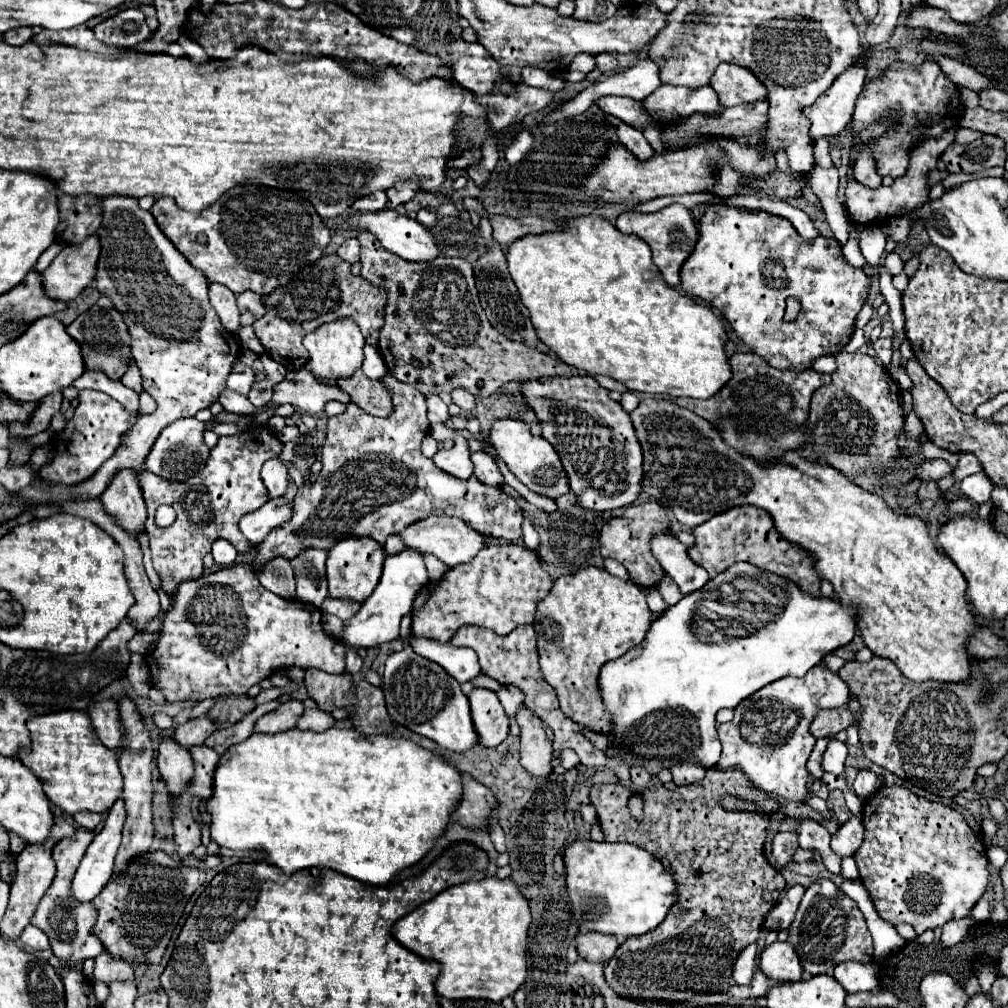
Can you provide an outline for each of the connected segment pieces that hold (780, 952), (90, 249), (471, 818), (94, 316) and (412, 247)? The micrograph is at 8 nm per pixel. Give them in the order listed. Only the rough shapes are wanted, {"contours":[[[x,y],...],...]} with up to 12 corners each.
{"contours":[[[774,942],[760,954],[760,970],[780,982],[802,978],[790,942]],[[98,234],[66,246],[42,274],[50,298],[70,302],[90,286]],[[468,774],[454,818],[464,828],[488,830],[496,798]],[[114,308],[68,326],[84,366],[112,380],[128,368],[128,332]],[[394,210],[356,214],[392,254],[432,262],[440,248],[426,226]]]}

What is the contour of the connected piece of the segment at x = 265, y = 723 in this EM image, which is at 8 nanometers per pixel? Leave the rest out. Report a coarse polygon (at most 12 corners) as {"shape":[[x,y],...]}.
{"shape":[[298,700],[284,702],[262,716],[254,732],[284,732],[296,726],[304,712]]}

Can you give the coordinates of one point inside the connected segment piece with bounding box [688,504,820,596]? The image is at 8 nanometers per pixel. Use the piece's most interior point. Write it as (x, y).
(745, 534)

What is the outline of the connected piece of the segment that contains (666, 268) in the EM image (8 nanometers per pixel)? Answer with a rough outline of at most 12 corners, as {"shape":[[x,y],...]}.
{"shape":[[688,208],[622,212],[616,228],[652,250],[668,286],[698,242]]}

